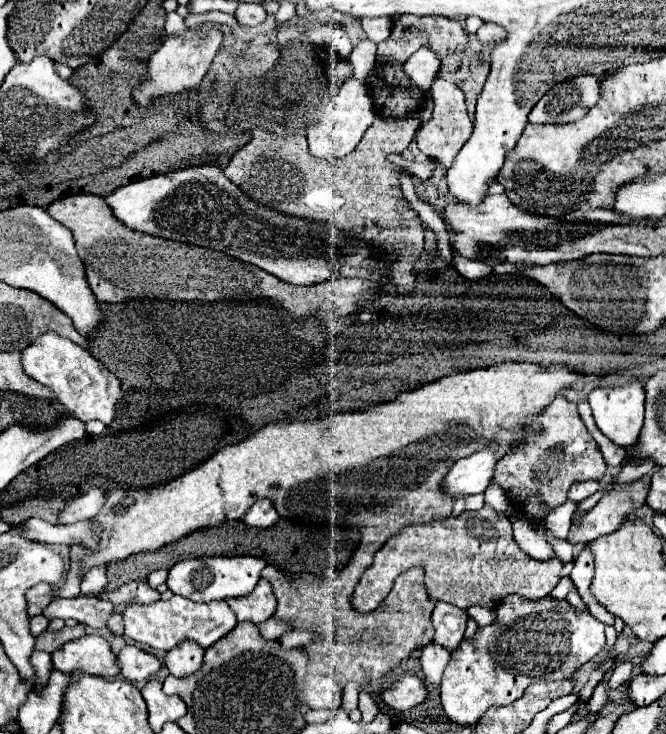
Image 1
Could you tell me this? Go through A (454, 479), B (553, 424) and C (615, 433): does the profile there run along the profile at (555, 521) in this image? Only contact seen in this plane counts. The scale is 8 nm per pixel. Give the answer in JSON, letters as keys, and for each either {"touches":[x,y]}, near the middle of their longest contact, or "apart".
{"A":"apart","B":{"touches":[557,506]},"C":"apart"}

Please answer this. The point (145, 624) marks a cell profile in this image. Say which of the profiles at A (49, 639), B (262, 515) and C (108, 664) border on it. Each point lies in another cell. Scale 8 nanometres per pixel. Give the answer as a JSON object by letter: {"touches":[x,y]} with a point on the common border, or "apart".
{"A":"apart","B":"apart","C":"apart"}

